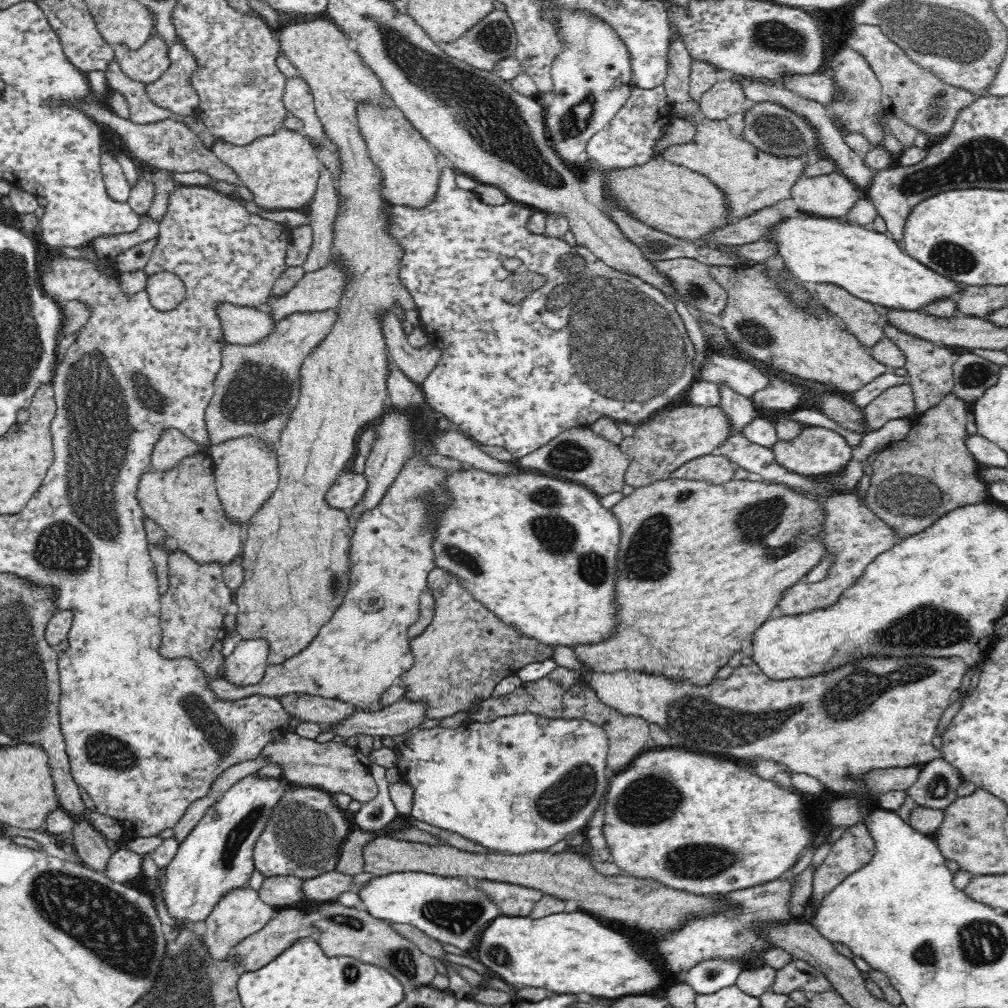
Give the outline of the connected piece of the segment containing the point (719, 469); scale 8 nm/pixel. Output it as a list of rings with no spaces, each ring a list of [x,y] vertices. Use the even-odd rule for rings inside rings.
[[[711,453],[690,460],[672,472],[671,476],[686,480],[702,480],[712,485],[722,485],[734,480],[734,472],[737,469],[738,467],[726,456]]]

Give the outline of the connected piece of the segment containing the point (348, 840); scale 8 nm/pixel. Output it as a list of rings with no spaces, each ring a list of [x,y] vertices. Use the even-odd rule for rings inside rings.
[[[387,829],[385,832],[375,831],[375,832],[366,832],[362,830],[352,830],[351,833],[345,838],[344,844],[341,845],[340,856],[337,859],[337,865],[334,870],[344,873],[348,876],[354,876],[354,874],[358,874],[359,872],[363,872],[362,868],[362,847],[368,842],[372,840],[374,837],[384,836],[386,832],[389,831]]]

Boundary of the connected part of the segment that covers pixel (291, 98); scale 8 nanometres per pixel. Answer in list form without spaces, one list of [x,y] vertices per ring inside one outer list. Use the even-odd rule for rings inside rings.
[[[292,78],[287,82],[283,103],[288,114],[303,122],[303,133],[311,138],[311,143],[327,141],[322,125],[315,113],[313,95],[308,84],[301,78]]]

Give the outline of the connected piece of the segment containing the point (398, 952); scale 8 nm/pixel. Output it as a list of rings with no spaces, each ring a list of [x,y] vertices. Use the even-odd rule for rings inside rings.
[[[328,901],[318,906],[317,915],[310,917],[308,923],[320,932],[318,944],[326,956],[352,956],[362,962],[376,964],[396,976],[406,991],[414,992],[416,988],[431,986],[434,978],[442,971],[433,957],[397,932],[392,923],[373,918],[366,910],[346,908],[339,901]]]

